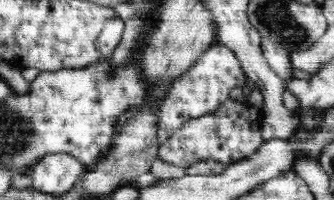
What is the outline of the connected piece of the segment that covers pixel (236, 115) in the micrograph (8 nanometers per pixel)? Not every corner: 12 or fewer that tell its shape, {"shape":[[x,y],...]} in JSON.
{"shape":[[231,104],[184,123],[158,158],[188,168],[244,160],[262,110]]}

